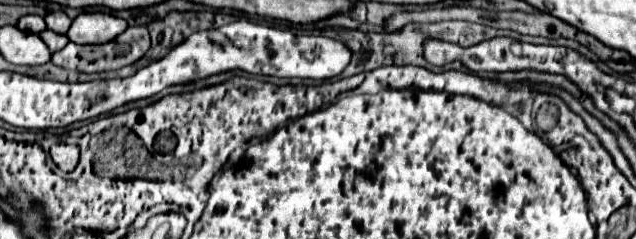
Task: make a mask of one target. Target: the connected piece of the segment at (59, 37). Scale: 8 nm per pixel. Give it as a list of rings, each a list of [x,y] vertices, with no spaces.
[[[45,30],[45,32],[41,32],[41,40],[49,46],[51,52],[57,52],[57,50],[65,48],[65,44],[69,42],[69,38],[67,38],[65,34],[57,34],[57,32],[53,32],[53,30]]]

